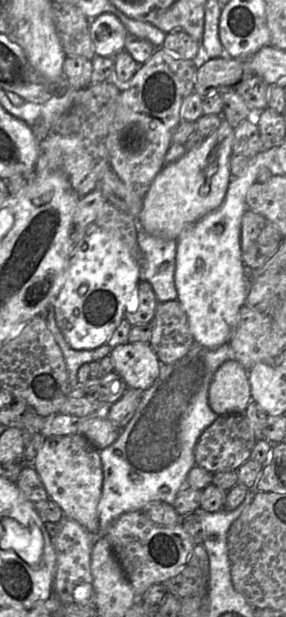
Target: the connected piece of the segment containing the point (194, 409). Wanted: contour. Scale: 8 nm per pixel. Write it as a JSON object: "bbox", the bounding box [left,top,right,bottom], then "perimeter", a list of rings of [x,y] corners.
{"bbox":[98,342,235,535],"perimeter":[[[194,342],[188,353],[172,364],[161,365],[160,374],[158,378],[154,381],[152,386],[145,390],[142,395],[140,404],[127,425],[121,430],[118,438],[108,447],[99,451],[100,459],[102,463],[103,470],[103,484],[101,498],[98,504],[98,521],[99,521],[99,535],[105,535],[111,526],[111,524],[122,514],[127,512],[142,510],[144,506],[152,501],[163,501],[173,506],[176,496],[179,490],[185,485],[187,475],[189,471],[196,466],[194,449],[195,445],[203,433],[203,431],[209,427],[217,418],[218,415],[211,409],[208,403],[208,391],[211,380],[217,369],[227,360],[235,359],[234,350],[231,348],[230,343],[225,343],[216,349],[207,348],[197,342]]]}

